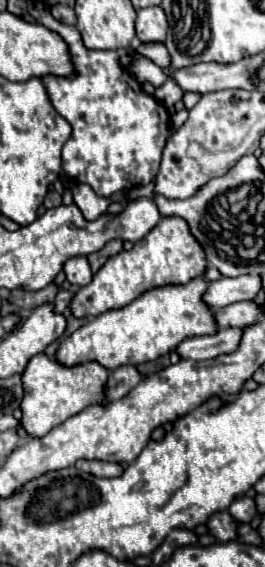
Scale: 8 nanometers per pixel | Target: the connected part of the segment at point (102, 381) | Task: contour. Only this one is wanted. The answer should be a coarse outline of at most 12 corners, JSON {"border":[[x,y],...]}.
{"border":[[36,354],[22,372],[22,426],[44,436],[104,402],[108,370]]}

